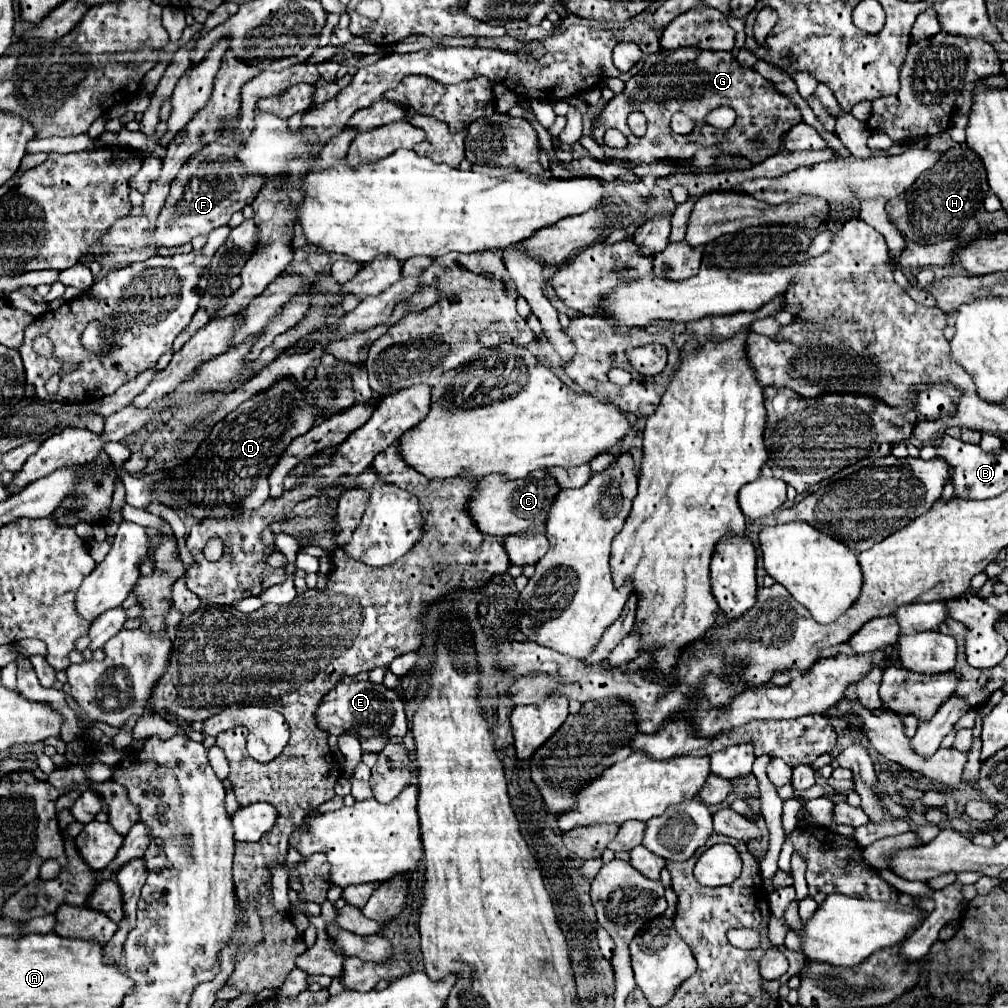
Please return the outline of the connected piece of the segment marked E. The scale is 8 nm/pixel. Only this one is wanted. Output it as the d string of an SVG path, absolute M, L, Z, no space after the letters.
M353 676L349 684L339 682L333 690L329 690L323 696L321 706L317 710L317 724L319 724L319 728L323 728L335 736L353 728L355 732L359 732L361 740L369 740L375 736L381 736L387 740L399 740L409 730L407 716L405 716L405 704L397 696L397 692L393 692L385 684L375 684L375 682L359 678L359 676Z

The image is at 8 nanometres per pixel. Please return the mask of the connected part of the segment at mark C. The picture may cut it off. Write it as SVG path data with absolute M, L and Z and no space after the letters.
M547 470L531 472L523 480L509 480L503 474L489 474L481 478L471 498L469 510L477 528L485 534L509 536L509 534L521 534L521 532L543 532L551 504L559 494L559 490L561 488L557 480L553 480Z

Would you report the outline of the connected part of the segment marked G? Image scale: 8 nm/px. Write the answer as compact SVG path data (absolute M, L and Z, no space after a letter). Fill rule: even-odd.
M679 48L677 62L675 62L675 50L659 50L655 54L643 56L643 70L631 76L623 92L617 94L605 106L605 110L601 112L599 120L593 126L591 136L603 148L605 156L623 158L631 164L651 164L663 158L673 160L691 158L697 148L711 146L715 142L721 144L723 154L743 154L751 158L755 164L759 164L781 148L779 144L775 144L775 136L779 136L779 132L787 132L799 122L801 122L799 108L785 94L777 92L773 82L765 80L755 68L741 66L731 56L731 52ZM719 106L731 106L737 112L737 120L729 130L717 130L703 120L713 108ZM635 110L643 112L649 122L647 134L641 138L633 136L627 126L627 114ZM677 110L695 120L693 132L685 136L673 134L669 122ZM607 128L621 130L627 136L627 146L621 150L609 148L603 142L603 134ZM759 152L765 152L765 158L759 158Z

